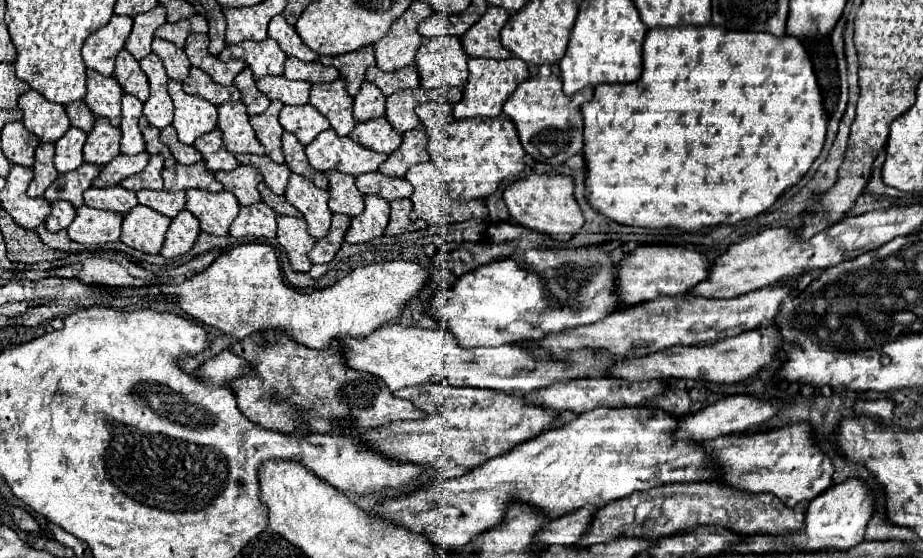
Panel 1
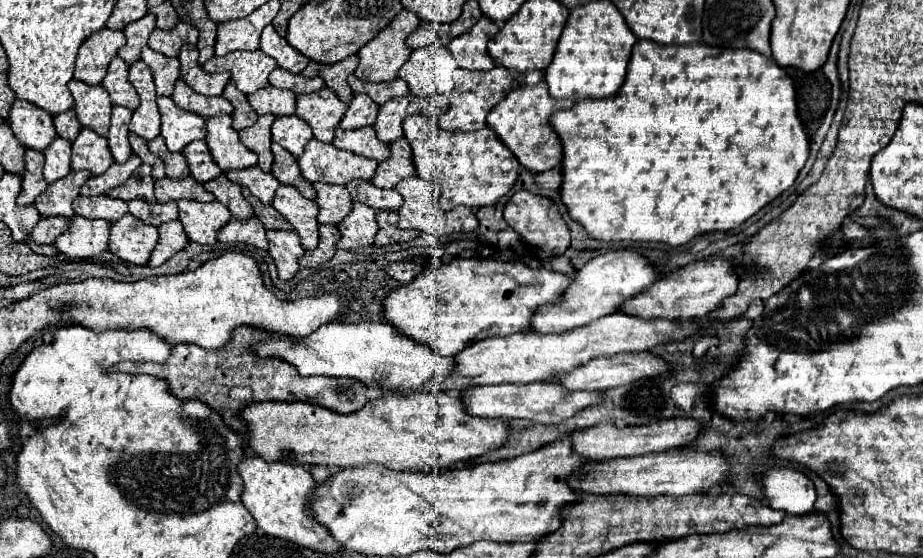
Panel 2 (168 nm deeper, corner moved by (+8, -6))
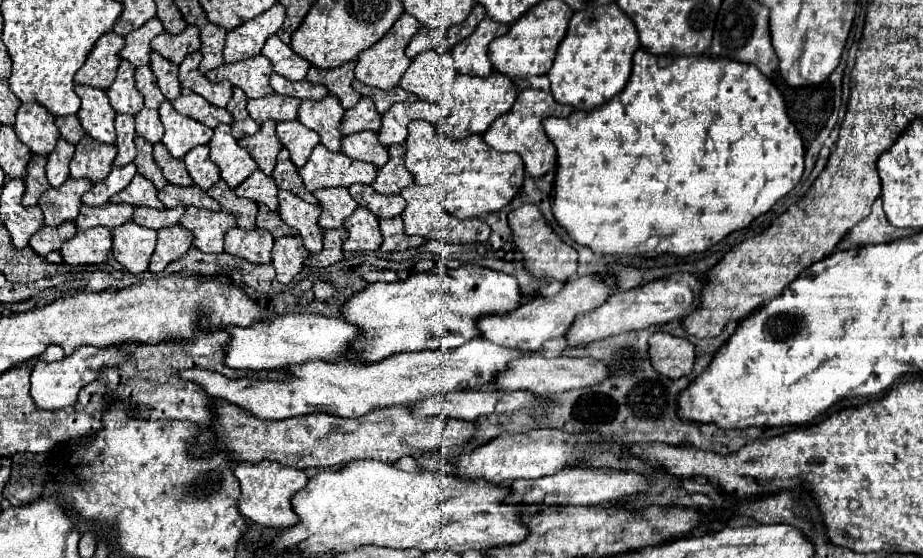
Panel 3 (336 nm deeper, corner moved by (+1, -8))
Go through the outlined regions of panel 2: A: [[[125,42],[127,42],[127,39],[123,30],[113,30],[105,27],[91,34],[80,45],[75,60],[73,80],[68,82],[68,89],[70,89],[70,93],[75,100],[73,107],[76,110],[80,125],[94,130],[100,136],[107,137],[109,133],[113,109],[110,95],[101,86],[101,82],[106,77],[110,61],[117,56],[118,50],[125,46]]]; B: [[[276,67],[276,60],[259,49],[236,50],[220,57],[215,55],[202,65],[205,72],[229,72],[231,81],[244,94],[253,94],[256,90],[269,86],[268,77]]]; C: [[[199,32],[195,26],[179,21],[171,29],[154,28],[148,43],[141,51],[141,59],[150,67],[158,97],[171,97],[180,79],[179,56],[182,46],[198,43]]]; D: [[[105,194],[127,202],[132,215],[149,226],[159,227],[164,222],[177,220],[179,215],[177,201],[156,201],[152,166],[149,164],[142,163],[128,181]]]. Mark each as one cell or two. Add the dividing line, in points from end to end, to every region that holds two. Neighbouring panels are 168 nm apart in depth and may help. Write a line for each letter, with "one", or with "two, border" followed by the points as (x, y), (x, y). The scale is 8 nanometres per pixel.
A: two, border (73, 79), (80, 79), (92, 85), (100, 85)
B: one
C: two, border (147, 46), (165, 55), (176, 57)
D: two, border (155, 201), (135, 198), (127, 202)

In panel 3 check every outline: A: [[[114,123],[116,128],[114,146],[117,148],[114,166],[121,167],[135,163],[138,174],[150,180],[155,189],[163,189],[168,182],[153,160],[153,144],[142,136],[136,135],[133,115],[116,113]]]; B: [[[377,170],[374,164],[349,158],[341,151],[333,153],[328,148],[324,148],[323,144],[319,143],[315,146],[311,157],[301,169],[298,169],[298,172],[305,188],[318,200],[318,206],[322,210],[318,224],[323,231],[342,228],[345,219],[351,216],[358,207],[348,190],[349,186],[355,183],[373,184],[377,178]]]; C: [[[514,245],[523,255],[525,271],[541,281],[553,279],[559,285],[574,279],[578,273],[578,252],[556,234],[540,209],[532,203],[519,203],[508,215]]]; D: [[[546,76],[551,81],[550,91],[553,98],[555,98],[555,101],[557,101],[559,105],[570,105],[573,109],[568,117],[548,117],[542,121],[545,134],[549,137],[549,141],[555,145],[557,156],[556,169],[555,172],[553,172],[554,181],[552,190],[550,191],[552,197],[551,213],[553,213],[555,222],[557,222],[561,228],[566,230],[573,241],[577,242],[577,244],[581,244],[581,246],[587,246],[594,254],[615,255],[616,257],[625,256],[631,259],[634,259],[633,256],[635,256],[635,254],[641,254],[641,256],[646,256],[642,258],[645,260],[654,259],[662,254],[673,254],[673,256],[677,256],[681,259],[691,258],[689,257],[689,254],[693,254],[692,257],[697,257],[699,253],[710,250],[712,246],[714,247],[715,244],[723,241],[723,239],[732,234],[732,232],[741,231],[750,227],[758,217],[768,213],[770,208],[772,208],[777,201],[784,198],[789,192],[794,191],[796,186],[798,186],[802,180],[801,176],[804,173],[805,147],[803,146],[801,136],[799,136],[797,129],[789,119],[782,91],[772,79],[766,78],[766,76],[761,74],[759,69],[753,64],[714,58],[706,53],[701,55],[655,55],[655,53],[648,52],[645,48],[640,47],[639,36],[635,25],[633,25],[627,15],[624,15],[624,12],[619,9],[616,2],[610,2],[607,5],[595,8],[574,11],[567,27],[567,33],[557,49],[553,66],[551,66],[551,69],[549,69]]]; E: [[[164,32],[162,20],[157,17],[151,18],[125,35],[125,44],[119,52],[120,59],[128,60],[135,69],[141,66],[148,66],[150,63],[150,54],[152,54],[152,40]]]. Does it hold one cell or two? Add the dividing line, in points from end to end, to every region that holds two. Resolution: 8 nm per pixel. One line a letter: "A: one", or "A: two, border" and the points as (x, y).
A: two, border (136, 135), (133, 138), (136, 150), (134, 162)
B: two, border (347, 189), (343, 186), (329, 186), (320, 187), (313, 192)
C: one
D: two, border (639, 46), (632, 55), (632, 67), (626, 83), (612, 98), (590, 110), (573, 110)
E: one

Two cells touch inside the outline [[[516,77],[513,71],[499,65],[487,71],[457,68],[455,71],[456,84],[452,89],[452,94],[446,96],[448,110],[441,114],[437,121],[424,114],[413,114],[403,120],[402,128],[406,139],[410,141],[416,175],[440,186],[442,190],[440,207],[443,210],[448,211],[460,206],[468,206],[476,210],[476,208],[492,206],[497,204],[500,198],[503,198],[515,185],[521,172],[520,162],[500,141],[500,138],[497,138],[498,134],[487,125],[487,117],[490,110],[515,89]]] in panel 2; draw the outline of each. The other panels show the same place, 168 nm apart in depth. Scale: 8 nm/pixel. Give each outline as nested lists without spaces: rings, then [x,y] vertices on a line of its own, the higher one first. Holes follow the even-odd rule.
[[[494,66],[492,70],[472,71],[457,68],[452,94],[448,98],[448,110],[437,118],[440,128],[446,131],[473,132],[487,126],[487,117],[496,104],[501,102],[517,84],[516,74],[504,66]]]
[[[413,114],[402,122],[410,141],[416,175],[440,186],[440,207],[452,210],[460,206],[483,208],[497,204],[515,185],[521,165],[488,125],[473,132],[446,131],[424,114]]]

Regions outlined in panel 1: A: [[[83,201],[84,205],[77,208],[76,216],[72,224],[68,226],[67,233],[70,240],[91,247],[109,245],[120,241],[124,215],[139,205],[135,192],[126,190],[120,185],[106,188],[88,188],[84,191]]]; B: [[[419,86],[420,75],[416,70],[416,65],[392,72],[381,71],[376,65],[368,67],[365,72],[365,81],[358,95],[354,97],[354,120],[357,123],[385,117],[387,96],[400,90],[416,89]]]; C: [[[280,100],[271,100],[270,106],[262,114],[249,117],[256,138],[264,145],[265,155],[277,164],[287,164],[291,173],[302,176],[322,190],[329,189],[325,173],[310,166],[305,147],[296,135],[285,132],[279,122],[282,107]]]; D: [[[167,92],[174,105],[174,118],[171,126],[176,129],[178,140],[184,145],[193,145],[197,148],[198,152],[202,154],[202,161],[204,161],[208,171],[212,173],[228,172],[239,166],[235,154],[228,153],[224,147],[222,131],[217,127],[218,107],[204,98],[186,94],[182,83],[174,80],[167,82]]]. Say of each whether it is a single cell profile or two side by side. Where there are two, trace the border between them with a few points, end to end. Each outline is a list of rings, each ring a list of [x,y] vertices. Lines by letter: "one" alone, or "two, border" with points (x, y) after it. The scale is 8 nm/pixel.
A: two, border (84, 205), (116, 211), (123, 215)
B: two, border (364, 81), (373, 83), (386, 97)
C: two, border (284, 131), (281, 134), (280, 141), (285, 162)
D: two, border (217, 127), (200, 135), (193, 142), (193, 145)

